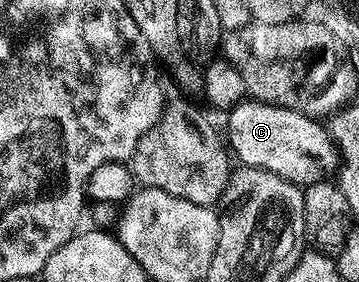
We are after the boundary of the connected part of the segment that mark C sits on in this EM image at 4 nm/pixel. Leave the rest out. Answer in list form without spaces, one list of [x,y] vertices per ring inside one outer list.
[[[247,98],[229,109],[227,116],[230,117],[226,120],[224,136],[229,151],[239,165],[268,170],[290,184],[299,186],[325,181],[333,166],[335,169],[333,141],[330,140],[329,133],[318,126],[317,119],[253,98]]]

